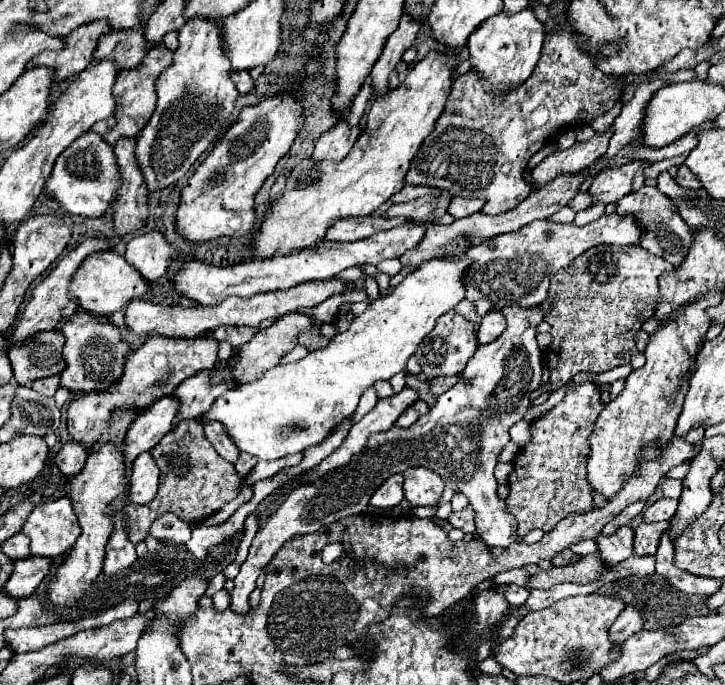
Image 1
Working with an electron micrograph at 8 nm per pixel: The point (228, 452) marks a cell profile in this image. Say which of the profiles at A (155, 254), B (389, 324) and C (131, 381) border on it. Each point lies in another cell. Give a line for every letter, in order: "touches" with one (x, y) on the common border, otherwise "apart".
A: apart
B: touches (225, 433)
C: apart

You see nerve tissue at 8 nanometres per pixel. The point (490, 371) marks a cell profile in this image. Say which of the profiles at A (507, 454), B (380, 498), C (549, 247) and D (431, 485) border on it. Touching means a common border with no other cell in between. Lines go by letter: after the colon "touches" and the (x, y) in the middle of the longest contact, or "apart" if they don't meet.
A: touches (501, 451)
B: touches (381, 484)
C: touches (522, 306)
D: touches (430, 470)

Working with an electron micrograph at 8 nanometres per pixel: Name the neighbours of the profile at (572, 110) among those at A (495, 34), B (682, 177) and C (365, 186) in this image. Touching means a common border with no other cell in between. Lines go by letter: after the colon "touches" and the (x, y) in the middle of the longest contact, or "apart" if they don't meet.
A: touches (517, 86)
B: apart
C: touches (429, 134)

